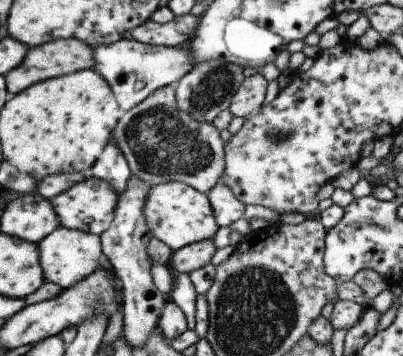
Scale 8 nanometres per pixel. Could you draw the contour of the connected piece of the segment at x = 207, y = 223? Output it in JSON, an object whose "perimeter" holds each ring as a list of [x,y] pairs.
{"perimeter":[[[171,181],[155,185],[149,193],[144,213],[152,237],[167,243],[174,252],[202,240],[218,239],[216,233],[221,225],[216,221],[209,195],[187,183]]]}

